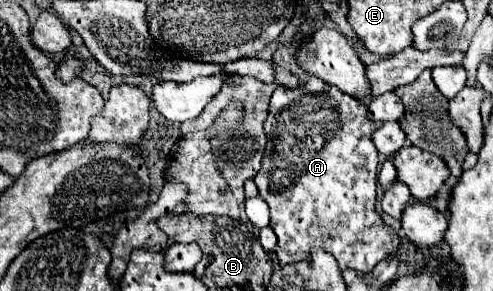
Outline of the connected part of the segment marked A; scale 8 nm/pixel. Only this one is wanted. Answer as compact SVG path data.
M307 19L303 21L299 27L297 27L297 39L293 39L293 43L289 45L281 45L275 53L273 53L273 63L277 67L285 67L293 77L299 79L299 87L295 89L283 89L283 87L277 87L271 95L271 107L269 107L269 115L267 115L267 121L265 121L265 135L267 135L267 147L265 147L265 155L263 155L263 161L261 161L261 169L259 173L255 175L255 183L259 187L259 195L267 201L269 205L269 211L271 211L271 229L277 233L279 241L277 241L277 247L275 247L275 253L277 253L277 259L279 259L279 265L287 265L287 263L295 263L295 261L303 261L303 257L309 253L311 247L321 247L325 251L329 251L337 263L339 263L339 269L355 269L355 271L361 271L361 273L369 273L377 263L381 263L383 259L387 259L391 253L397 251L399 243L401 243L401 237L399 233L385 225L385 221L381 219L381 215L377 213L375 209L375 203L377 203L377 163L379 163L379 153L375 149L375 145L371 145L371 133L375 133L375 129L378 129L382 123L373 122L367 118L367 105L363 101L357 101L355 97L351 95L345 95L343 91L331 87L329 83L325 83L323 79L307 73L301 65L299 65L299 59L297 59L297 53L301 49L301 45L305 45L305 41L309 41L309 33L313 31L315 27L315 19Z

